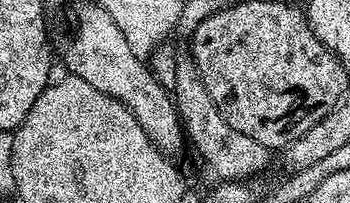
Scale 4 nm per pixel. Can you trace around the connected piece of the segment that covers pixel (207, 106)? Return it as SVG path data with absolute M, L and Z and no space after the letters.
M192 60L178 61L175 68L175 84L171 93L177 104L177 111L181 117L181 125L185 128L185 137L197 149L197 154L214 170L218 179L227 182L244 182L253 180L256 174L261 174L269 166L271 151L269 147L251 140L251 136L243 136L235 128L231 128L219 116L219 108L207 96L207 88L197 71L197 63Z

